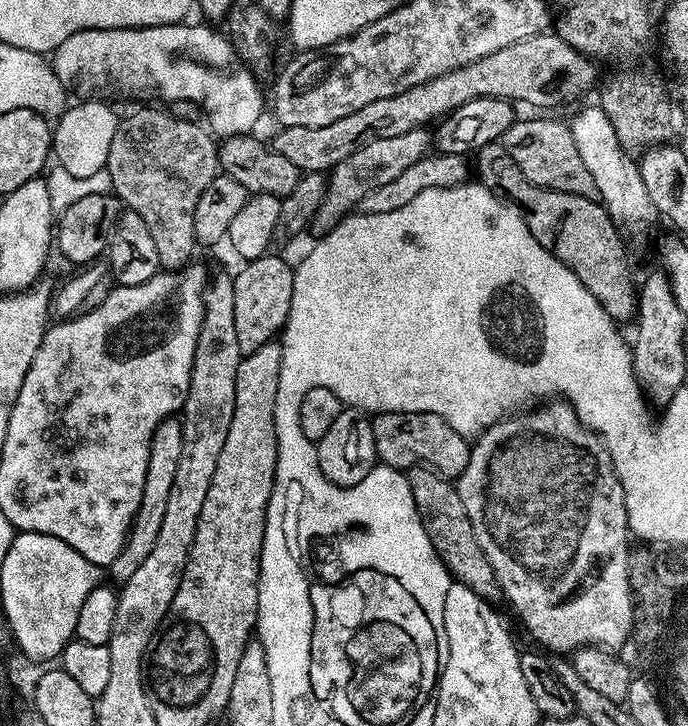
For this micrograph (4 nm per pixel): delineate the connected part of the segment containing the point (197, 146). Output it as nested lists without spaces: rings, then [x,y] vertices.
[[[160,106],[137,107],[140,108],[137,112],[130,113],[125,120],[123,117],[117,123],[114,142],[110,142],[106,171],[110,174],[112,192],[120,199],[121,205],[146,222],[150,235],[154,237],[154,246],[158,249],[161,269],[175,270],[185,267],[193,259],[192,251],[198,248],[194,234],[194,206],[198,206],[202,190],[206,190],[218,174],[220,153],[213,133],[203,123],[183,120],[172,115],[171,111],[164,109],[163,112],[156,107]]]

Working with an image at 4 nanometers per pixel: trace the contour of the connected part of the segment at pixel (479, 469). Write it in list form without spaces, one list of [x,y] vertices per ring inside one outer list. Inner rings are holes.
[[[544,402],[531,410],[521,411],[490,426],[481,436],[475,437],[471,445],[470,462],[466,462],[466,470],[455,481],[457,492],[466,506],[466,514],[470,514],[470,526],[474,526],[474,535],[478,537],[478,546],[486,554],[490,566],[494,570],[496,580],[500,583],[503,599],[512,603],[514,611],[520,615],[524,628],[542,644],[549,653],[571,654],[578,648],[595,646],[609,650],[620,650],[624,643],[629,643],[632,631],[633,594],[631,580],[628,577],[628,559],[630,557],[629,517],[626,514],[624,491],[620,479],[612,465],[612,459],[604,441],[589,430],[576,416],[575,410],[566,402]]]

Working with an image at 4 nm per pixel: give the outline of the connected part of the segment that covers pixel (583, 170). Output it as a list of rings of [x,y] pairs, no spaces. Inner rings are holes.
[[[518,118],[506,130],[502,138],[506,154],[514,158],[514,166],[534,186],[558,190],[566,194],[578,194],[582,198],[600,200],[598,185],[594,182],[582,154],[578,154],[578,145],[574,143],[574,134],[567,123],[560,120],[524,120]]]

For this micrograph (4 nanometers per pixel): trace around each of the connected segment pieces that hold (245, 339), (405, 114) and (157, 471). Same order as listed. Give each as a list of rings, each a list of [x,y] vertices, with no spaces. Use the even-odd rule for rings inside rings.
[[[265,254],[257,260],[249,260],[240,273],[235,273],[234,286],[234,331],[238,333],[241,353],[258,350],[263,344],[273,343],[283,333],[284,323],[290,314],[294,294],[293,265],[280,256]]]
[[[531,36],[514,42],[514,46],[502,46],[502,50],[494,50],[494,54],[478,58],[478,62],[470,62],[458,70],[450,70],[402,94],[378,98],[354,110],[354,114],[346,114],[326,126],[303,128],[289,124],[281,127],[281,132],[270,140],[270,147],[282,154],[282,158],[294,162],[294,166],[298,166],[301,173],[327,174],[334,166],[338,166],[338,162],[342,162],[342,158],[350,158],[354,150],[362,150],[362,146],[369,142],[378,138],[394,138],[394,134],[406,134],[406,130],[431,125],[458,106],[470,102],[475,96],[493,96],[513,102],[525,100],[536,108],[556,108],[559,104],[590,91],[592,83],[594,88],[597,83],[596,68],[597,61],[574,50],[574,46],[567,44],[561,36]]]
[[[169,418],[161,422],[158,430],[154,430],[154,438],[150,442],[150,462],[146,466],[146,486],[142,486],[142,502],[132,530],[128,534],[128,542],[122,554],[110,565],[111,579],[123,582],[146,562],[150,550],[154,550],[154,538],[158,538],[158,530],[162,530],[162,518],[166,515],[166,506],[170,499],[170,486],[174,486],[174,473],[178,470],[178,462],[182,455],[183,423],[179,419]]]

